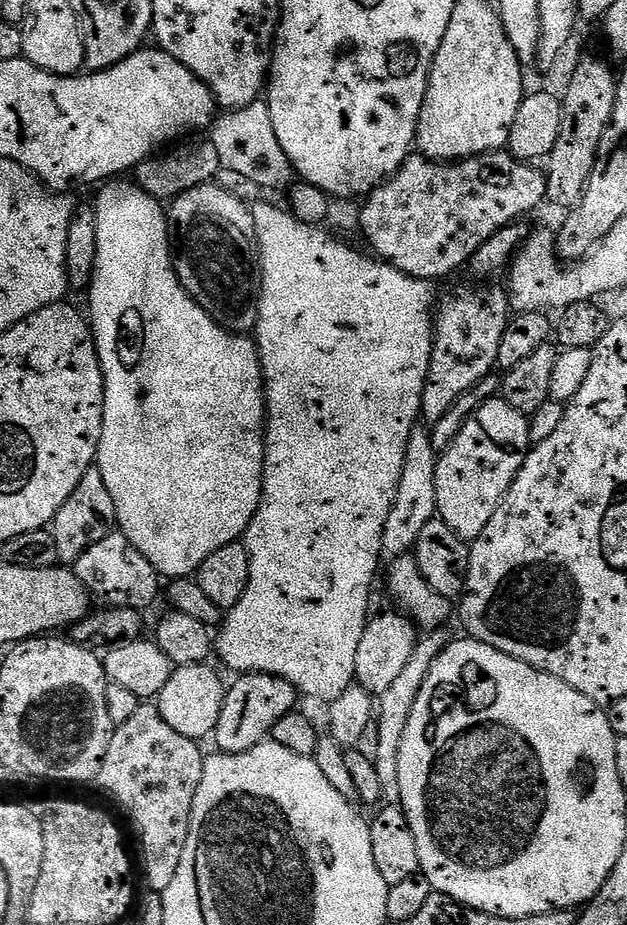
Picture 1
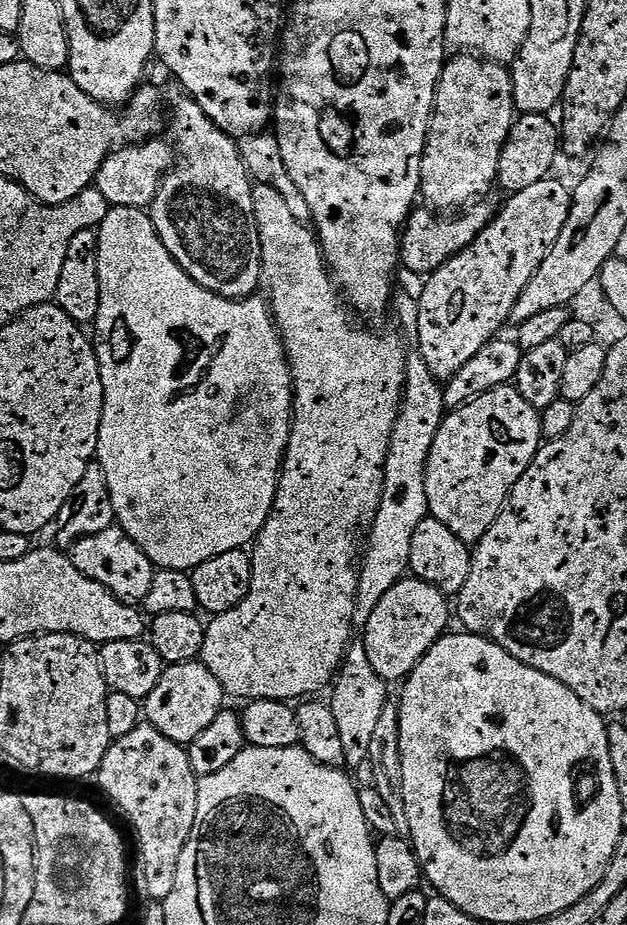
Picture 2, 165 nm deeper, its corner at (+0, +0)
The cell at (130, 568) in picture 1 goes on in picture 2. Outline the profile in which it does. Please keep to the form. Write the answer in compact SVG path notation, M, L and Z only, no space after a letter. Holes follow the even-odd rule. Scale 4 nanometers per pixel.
M119 526L77 540L71 545L70 559L79 572L86 574L86 578L113 592L123 604L133 606L139 605L146 598L146 594L150 594L150 586L158 571L151 558Z

